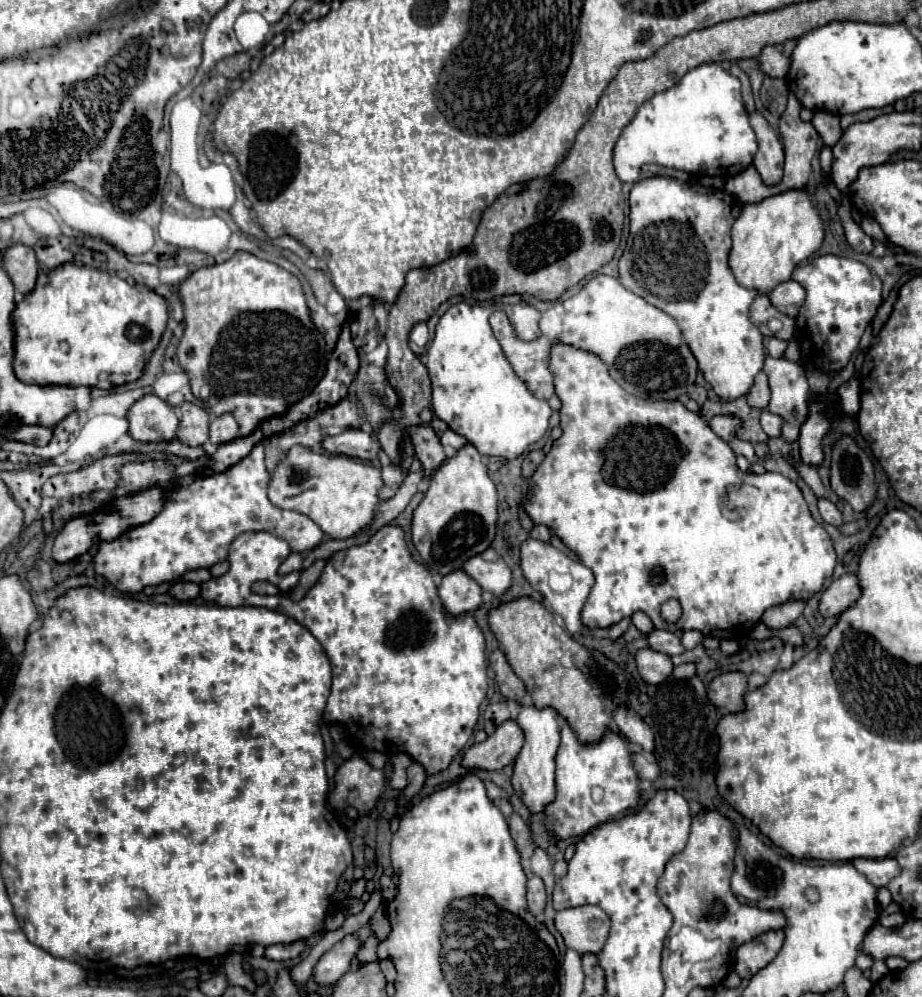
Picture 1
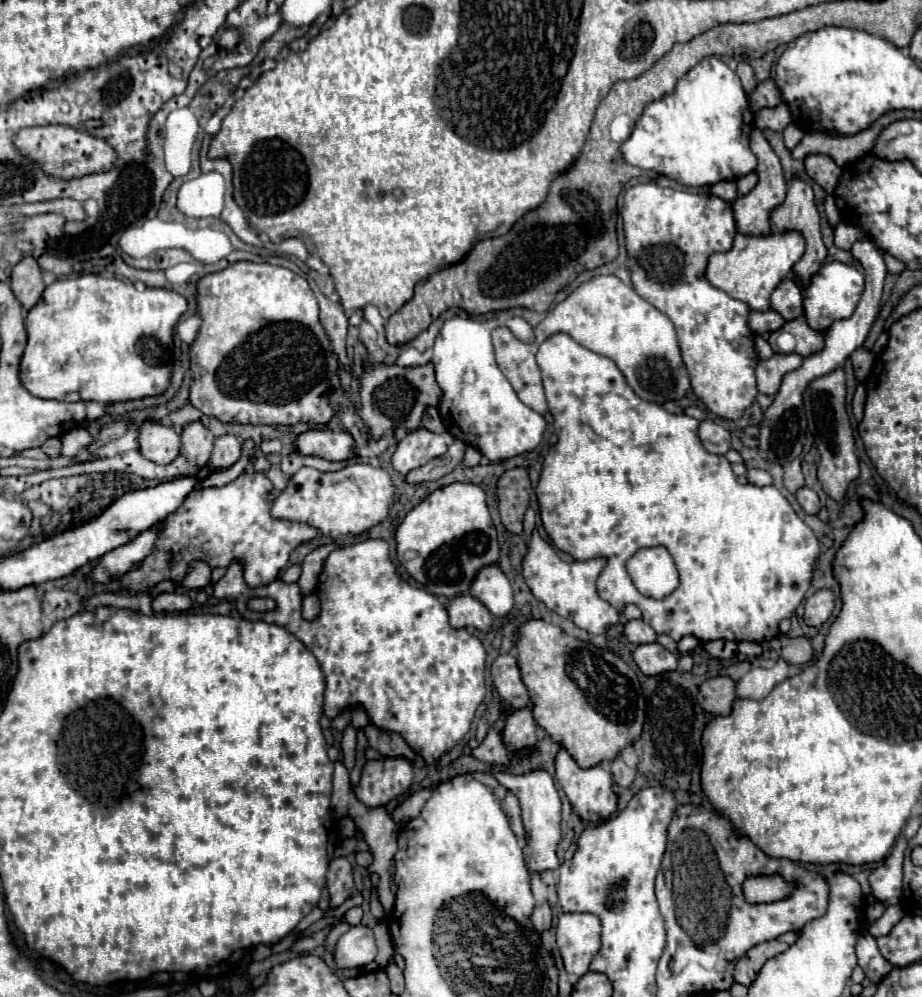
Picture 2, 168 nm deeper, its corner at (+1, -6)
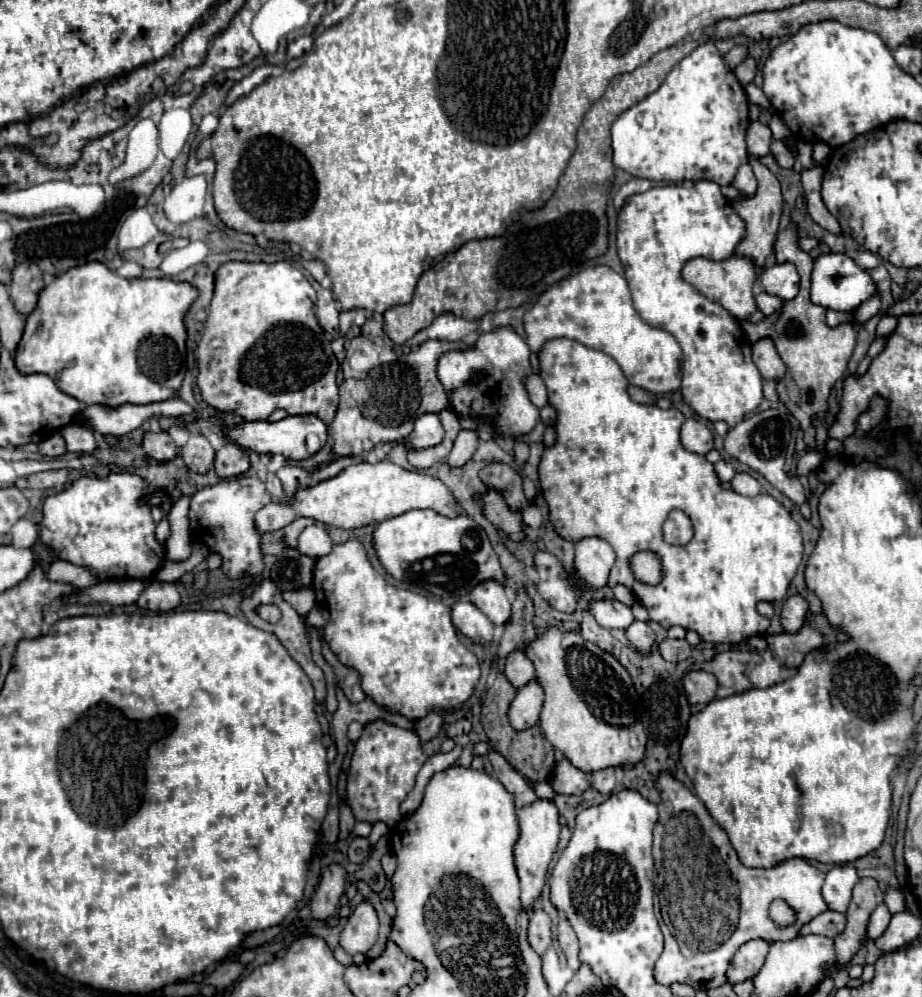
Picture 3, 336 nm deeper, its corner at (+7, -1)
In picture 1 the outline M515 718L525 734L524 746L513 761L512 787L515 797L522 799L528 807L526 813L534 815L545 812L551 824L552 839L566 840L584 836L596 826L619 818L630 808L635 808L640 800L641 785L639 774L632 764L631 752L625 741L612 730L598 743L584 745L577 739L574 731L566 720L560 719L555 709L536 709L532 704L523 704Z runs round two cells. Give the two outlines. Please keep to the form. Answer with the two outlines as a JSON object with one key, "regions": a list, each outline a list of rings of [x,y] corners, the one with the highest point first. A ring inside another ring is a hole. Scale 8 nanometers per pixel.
{"regions":[[[[523,704],[520,713],[515,718],[520,729],[525,734],[524,746],[513,761],[512,787],[515,797],[522,799],[528,807],[526,813],[534,815],[545,812],[547,805],[556,798],[555,786],[555,756],[561,741],[560,719],[555,709],[536,709],[532,704]]],[[[563,719],[558,721],[561,741],[555,756],[556,798],[547,805],[545,814],[551,824],[552,839],[566,840],[584,836],[596,826],[619,818],[640,800],[639,774],[632,764],[625,741],[612,730],[598,743],[584,745]]]]}

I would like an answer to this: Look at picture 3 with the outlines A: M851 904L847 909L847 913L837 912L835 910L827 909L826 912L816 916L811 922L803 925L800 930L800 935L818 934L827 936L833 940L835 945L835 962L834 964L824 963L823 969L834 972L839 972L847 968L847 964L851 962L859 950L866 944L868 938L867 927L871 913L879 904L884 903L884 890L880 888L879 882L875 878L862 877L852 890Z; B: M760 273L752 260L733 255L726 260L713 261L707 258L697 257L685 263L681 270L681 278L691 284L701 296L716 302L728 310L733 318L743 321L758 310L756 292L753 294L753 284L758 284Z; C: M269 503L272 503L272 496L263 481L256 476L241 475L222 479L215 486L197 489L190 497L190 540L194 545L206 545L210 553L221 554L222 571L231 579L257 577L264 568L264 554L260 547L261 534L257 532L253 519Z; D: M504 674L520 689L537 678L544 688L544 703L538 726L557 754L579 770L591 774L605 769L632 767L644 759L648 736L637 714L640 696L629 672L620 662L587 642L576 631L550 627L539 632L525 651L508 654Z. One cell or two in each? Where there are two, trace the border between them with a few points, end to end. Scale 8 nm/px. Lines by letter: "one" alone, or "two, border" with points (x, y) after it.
A: two, border (846, 913), (844, 928), (831, 938)
B: one
C: one
D: two, border (525, 651), (526, 656), (533, 664), (536, 676)

